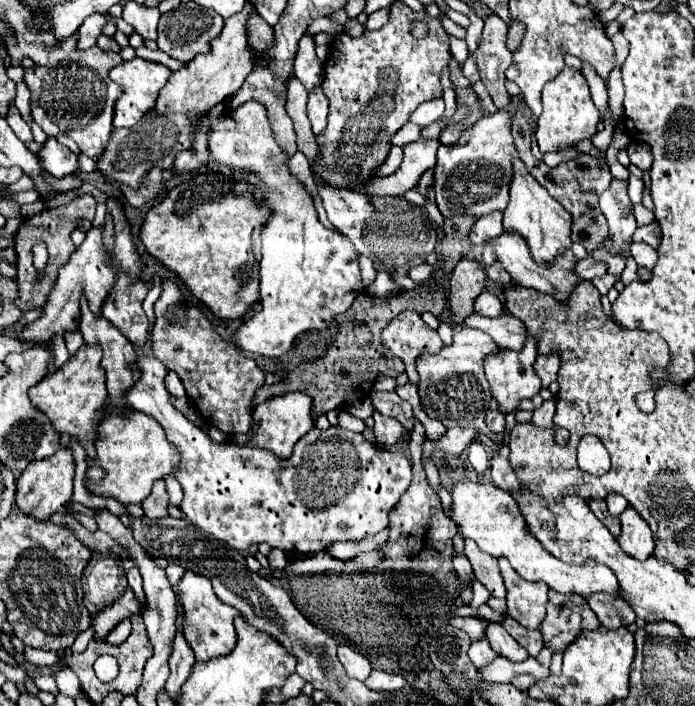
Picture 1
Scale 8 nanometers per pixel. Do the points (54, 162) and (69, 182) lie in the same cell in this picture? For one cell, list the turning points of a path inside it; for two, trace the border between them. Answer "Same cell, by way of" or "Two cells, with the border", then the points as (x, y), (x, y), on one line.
Two cells, with the border (43, 166), (45, 168), (45, 171), (48, 171), (51, 175), (53, 175), (54, 178), (57, 179), (62, 179), (66, 176), (77, 174)

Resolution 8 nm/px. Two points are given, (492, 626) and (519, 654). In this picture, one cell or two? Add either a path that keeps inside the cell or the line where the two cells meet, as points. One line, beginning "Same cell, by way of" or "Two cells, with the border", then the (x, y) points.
Same cell, by way of (502, 643)

